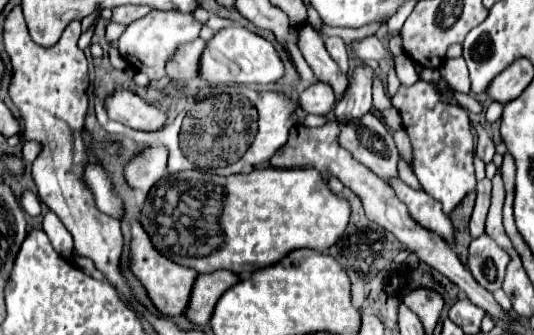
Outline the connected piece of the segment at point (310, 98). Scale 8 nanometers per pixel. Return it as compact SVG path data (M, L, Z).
M316 83L310 85L308 89L304 89L300 93L300 107L308 113L308 115L328 115L332 105L334 105L334 95L332 89L326 83Z

